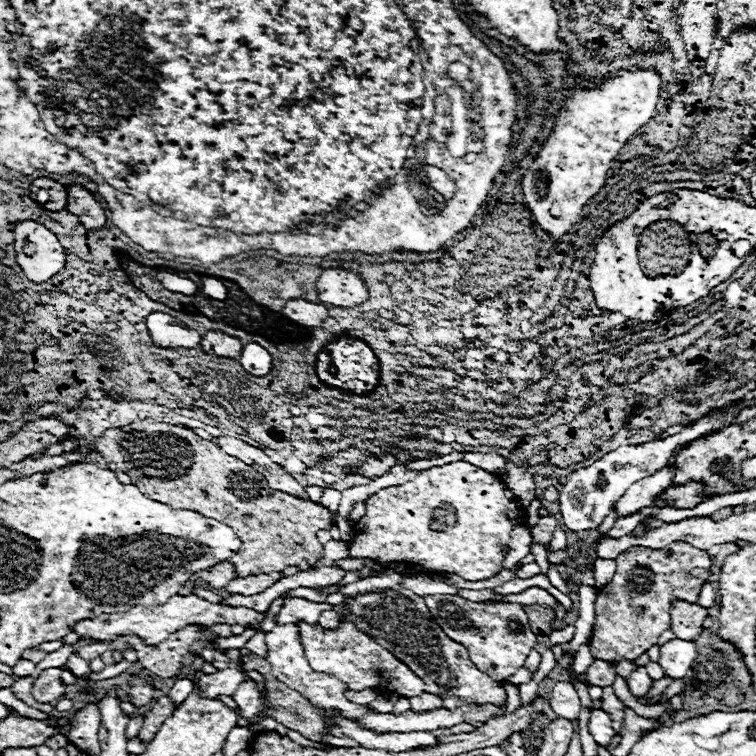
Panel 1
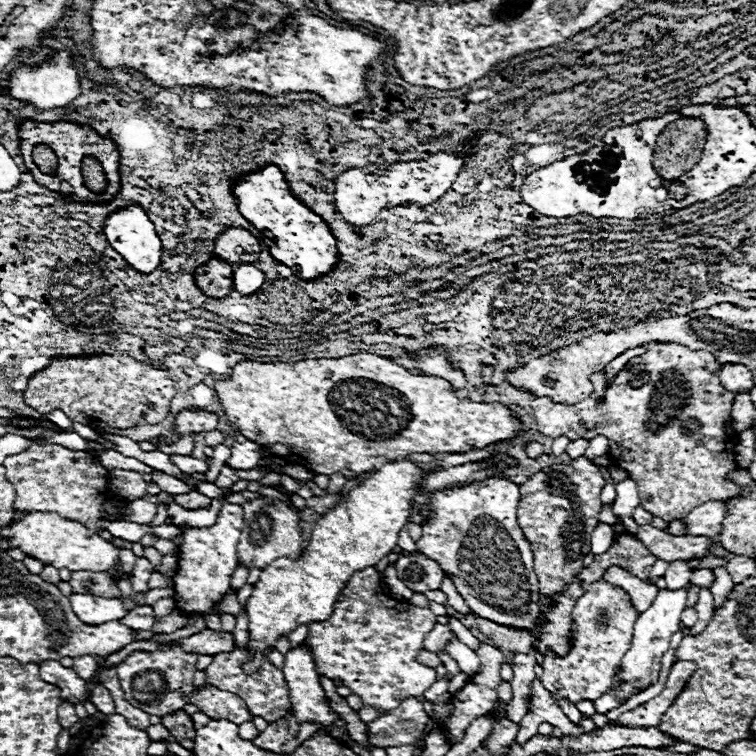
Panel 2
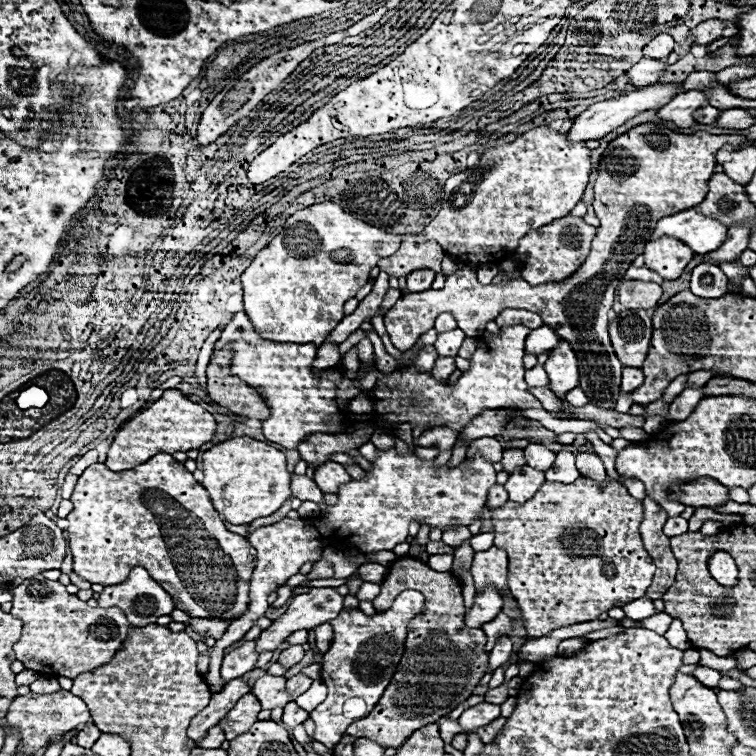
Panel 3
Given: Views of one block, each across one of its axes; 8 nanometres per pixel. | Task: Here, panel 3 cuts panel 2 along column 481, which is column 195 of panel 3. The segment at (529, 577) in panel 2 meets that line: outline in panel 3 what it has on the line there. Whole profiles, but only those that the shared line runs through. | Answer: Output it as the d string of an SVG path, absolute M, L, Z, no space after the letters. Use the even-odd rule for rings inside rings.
M156 454L144 464L122 472L112 472L106 464L96 462L78 476L70 500L74 510L68 514L68 544L74 558L72 568L80 578L92 584L110 586L124 582L134 566L142 566L166 592L170 592L176 608L186 610L192 618L240 618L248 610L248 582L256 562L250 554L250 542L224 528L224 520L210 504L206 490L192 478L184 464L176 462L170 454Z

